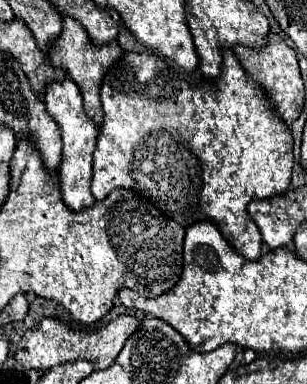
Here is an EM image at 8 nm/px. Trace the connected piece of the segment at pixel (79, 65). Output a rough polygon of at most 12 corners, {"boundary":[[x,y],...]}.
{"boundary":[[77,19],[49,59],[79,85],[89,119],[101,127],[103,73],[121,57],[117,41],[95,47]]}

